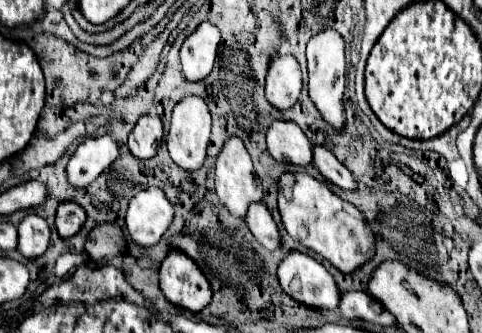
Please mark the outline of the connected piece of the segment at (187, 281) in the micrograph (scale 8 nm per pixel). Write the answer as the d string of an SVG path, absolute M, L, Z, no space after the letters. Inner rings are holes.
M171 249L159 267L159 289L163 297L193 313L211 301L211 287L197 263L179 249Z

